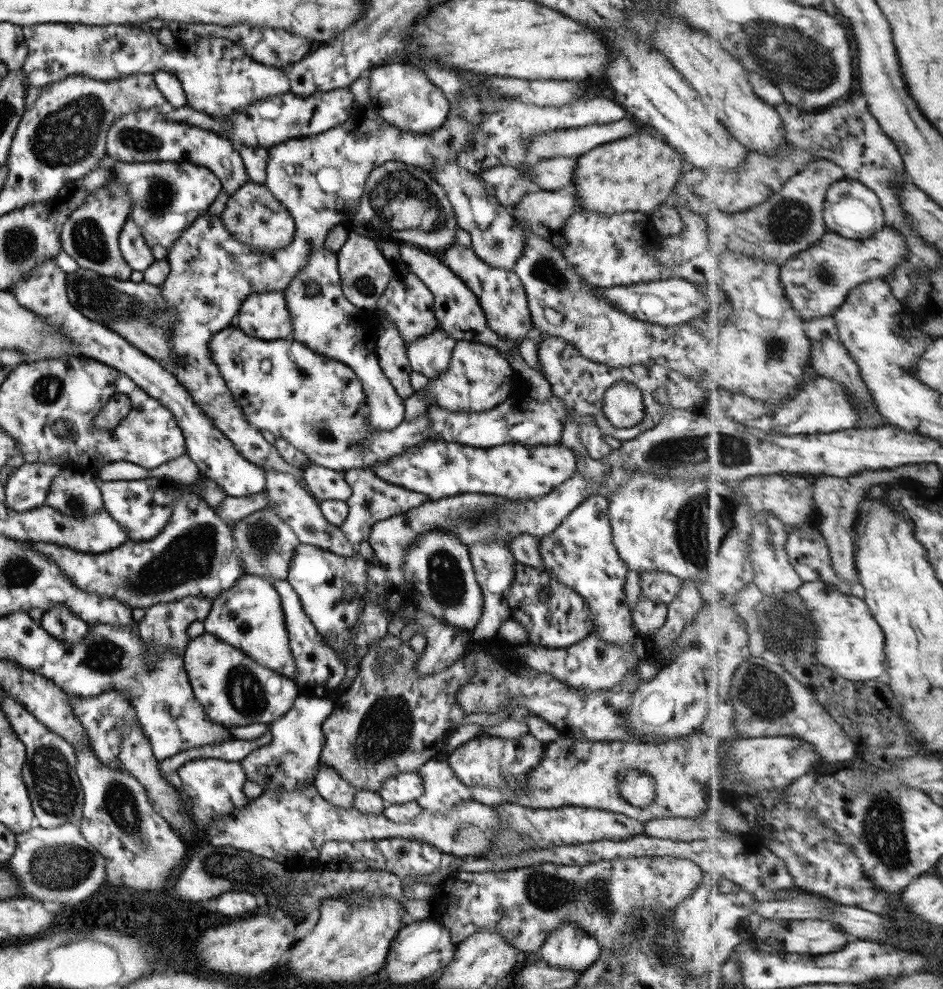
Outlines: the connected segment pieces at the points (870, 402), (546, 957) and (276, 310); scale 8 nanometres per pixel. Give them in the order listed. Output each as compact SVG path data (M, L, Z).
M833 314L821 318L814 318L806 322L806 330L808 337L812 340L812 366L817 373L821 376L828 378L828 380L836 380L843 384L843 387L847 389L847 393L863 405L863 414L861 414L861 422L857 424L859 429L869 429L883 427L887 423L884 416L878 411L878 407L874 402L871 392L868 390L867 383L861 376L860 366L856 363L856 360L852 358L852 355L848 351L848 347L841 340L839 327L836 325L836 318Z
M572 922L558 924L535 953L539 963L581 973L599 957L597 941Z
M281 290L256 292L245 297L233 324L247 336L262 341L290 339L292 331Z

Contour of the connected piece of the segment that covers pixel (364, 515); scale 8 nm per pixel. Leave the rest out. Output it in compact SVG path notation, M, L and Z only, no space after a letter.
M354 468L343 472L343 478L351 489L346 498L348 513L345 521L339 527L339 532L356 548L361 540L367 540L369 532L375 522L387 520L387 518L401 514L409 509L417 508L428 501L428 496L403 488L402 486L377 478L374 472L368 468Z

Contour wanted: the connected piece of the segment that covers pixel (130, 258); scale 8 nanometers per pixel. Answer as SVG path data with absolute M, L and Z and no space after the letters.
M126 219L119 231L118 249L123 260L135 272L143 272L153 264L151 249L139 232L139 227L131 219Z

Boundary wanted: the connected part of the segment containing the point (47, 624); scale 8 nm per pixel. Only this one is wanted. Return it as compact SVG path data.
M63 605L44 611L40 627L65 644L75 644L84 638L89 626Z

